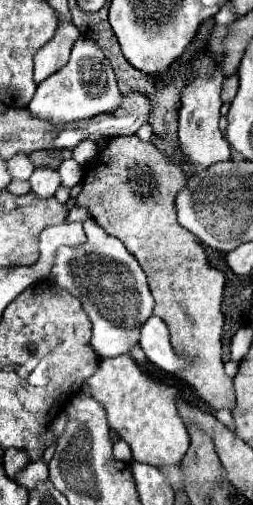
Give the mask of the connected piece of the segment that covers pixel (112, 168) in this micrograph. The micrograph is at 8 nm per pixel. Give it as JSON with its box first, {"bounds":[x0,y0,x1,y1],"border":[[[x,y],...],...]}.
{"bounds":[76,135,234,411],"border":[[[138,135],[132,137],[112,137],[96,155],[96,159],[88,165],[82,191],[76,197],[76,205],[90,211],[90,215],[96,219],[96,223],[112,237],[118,237],[132,255],[136,255],[140,267],[148,275],[148,285],[154,295],[156,307],[154,315],[158,315],[170,329],[170,341],[178,355],[194,357],[196,363],[180,373],[176,373],[182,381],[192,385],[200,399],[204,399],[214,411],[222,407],[234,407],[234,387],[232,379],[224,373],[222,363],[222,327],[224,327],[224,315],[222,315],[222,293],[224,293],[224,273],[210,265],[206,251],[202,243],[188,233],[176,219],[176,195],[186,183],[186,173],[172,163],[170,159],[164,159],[160,151],[138,139]]]}

